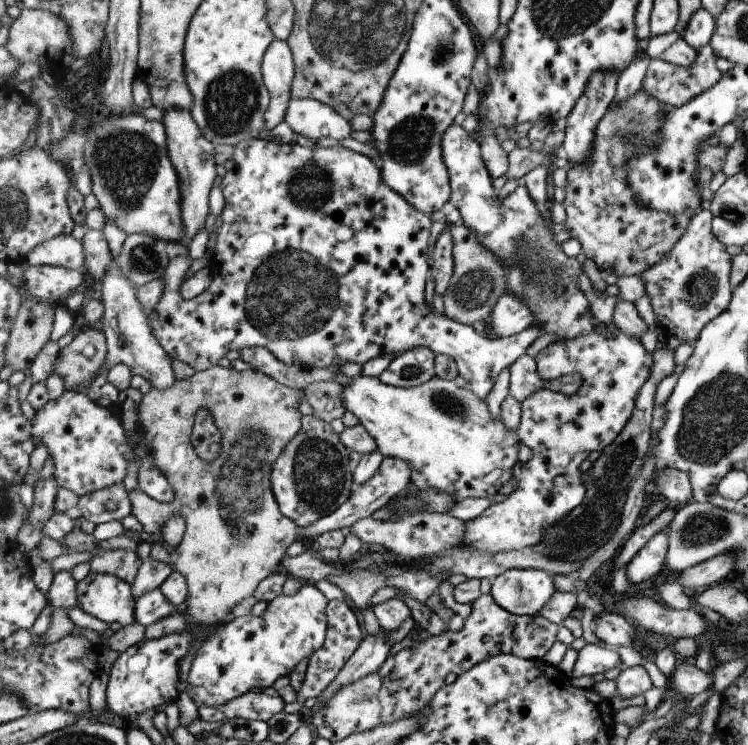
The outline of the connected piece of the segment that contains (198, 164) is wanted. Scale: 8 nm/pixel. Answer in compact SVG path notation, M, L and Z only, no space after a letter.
M171 108L165 110L161 120L167 131L167 148L169 156L177 169L182 194L183 236L182 243L188 247L193 238L205 228L210 210L210 194L217 180L218 165L216 164L216 145L209 142L201 132L189 110Z

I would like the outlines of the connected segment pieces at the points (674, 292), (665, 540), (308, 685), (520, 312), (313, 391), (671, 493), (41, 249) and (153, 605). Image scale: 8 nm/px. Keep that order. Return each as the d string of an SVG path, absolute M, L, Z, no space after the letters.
M701 209L673 250L665 254L659 264L639 275L646 289L645 294L651 298L655 314L658 314L658 322L672 336L681 338L691 347L700 337L700 331L728 308L729 298L732 298L729 286L732 258L712 233L711 222L709 209Z
M669 529L659 532L639 551L639 554L626 566L626 578L633 584L662 576L665 572L665 560L669 552Z
M343 600L329 601L326 613L328 634L325 638L325 644L311 656L303 688L299 692L295 692L295 700L285 703L285 708L282 711L287 712L287 714L304 714L303 701L306 698L319 698L336 680L341 670L348 664L356 650L360 648L361 641L364 640L363 628L359 624L359 618L355 616L352 607L349 608L349 604L345 604Z
M507 292L499 298L491 318L484 322L491 335L509 338L531 327L533 318L535 318L533 310L527 308L525 302L516 298L515 294Z
M333 378L328 381L314 382L304 389L306 400L310 403L314 415L325 422L333 422L347 412L343 402L343 386Z
M666 468L654 476L654 482L662 498L671 500L673 504L686 505L694 498L693 485L687 472L677 468Z
M61 235L35 246L34 252L29 254L26 266L47 266L75 269L87 274L87 258L83 241L69 235Z
M159 588L149 592L149 594L145 594L143 598L137 601L135 618L143 626L148 627L149 625L157 624L159 620L163 620L163 618L167 618L167 616L171 616L175 612L182 611L184 611L184 607L175 606Z

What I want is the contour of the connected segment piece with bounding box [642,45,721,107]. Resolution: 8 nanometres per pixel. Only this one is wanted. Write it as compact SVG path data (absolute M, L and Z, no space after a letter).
M709 45L699 48L698 58L691 66L679 66L663 59L651 59L642 90L645 90L649 96L655 96L657 100L661 100L664 107L685 106L693 98L707 92L719 80L721 73L715 67L715 59Z

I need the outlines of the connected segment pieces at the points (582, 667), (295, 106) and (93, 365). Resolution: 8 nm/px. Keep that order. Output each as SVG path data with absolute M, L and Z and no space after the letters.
M589 643L578 652L572 677L597 676L597 674L607 672L615 666L621 668L621 670L625 668L619 652L613 650L612 647L603 648L603 644Z
M293 100L287 108L285 121L297 134L309 139L335 138L345 140L353 136L351 121L345 120L338 110L318 100Z
M91 326L90 330L80 330L75 340L69 346L60 350L57 364L53 368L53 374L61 376L65 380L65 386L70 393L76 391L76 394L82 396L92 390L94 380L107 359L108 342L106 334L102 330L94 329Z

